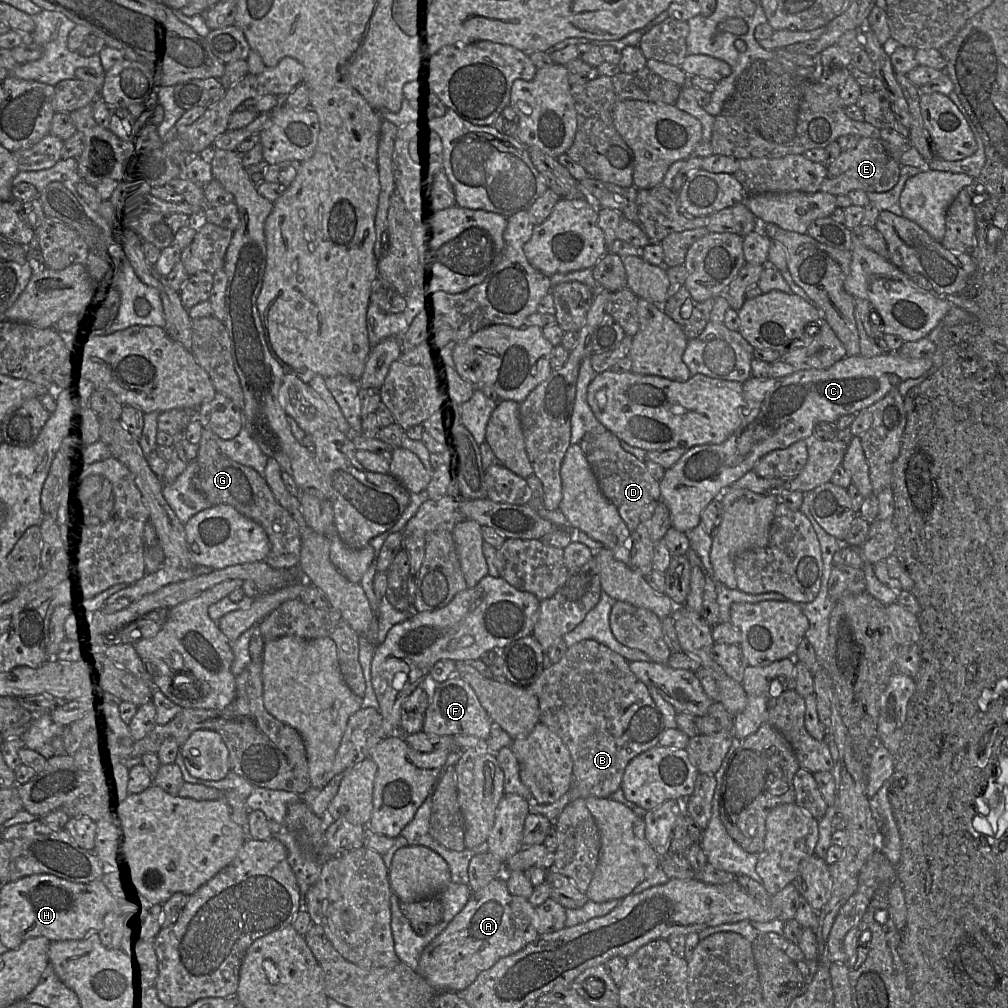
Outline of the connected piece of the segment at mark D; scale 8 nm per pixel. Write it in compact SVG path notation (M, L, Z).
M608 430L605 433L586 433L579 445L597 479L601 492L617 508L630 533L635 531L641 523L647 523L649 529L652 515L661 501L661 490L660 482L649 473L646 462L640 461L633 454L625 451L620 439Z

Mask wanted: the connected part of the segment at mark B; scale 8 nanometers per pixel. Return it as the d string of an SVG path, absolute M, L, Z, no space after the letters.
M592 639L582 640L568 647L557 663L549 664L532 684L524 687L527 687L538 699L540 722L561 738L570 753L573 762L573 780L569 789L571 801L588 797L610 798L616 790L621 788L622 777L627 764L637 755L657 746L662 733L666 729L662 713L651 698L647 687L630 670L629 662L607 646Z

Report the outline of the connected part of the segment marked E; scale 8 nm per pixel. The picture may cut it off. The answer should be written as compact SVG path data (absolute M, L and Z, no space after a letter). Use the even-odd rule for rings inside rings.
M863 137L854 149L842 151L826 169L820 191L848 196L853 190L883 193L893 189L899 180L901 165L891 157L881 139Z

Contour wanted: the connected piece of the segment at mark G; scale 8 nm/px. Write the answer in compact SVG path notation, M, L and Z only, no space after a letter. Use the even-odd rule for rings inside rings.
M203 428L196 457L198 470L193 478L194 487L213 505L231 505L264 529L270 542L270 551L265 559L269 566L283 569L297 568L301 557L299 526L291 514L278 503L264 476L252 467L230 459L220 451L219 438L212 430Z

